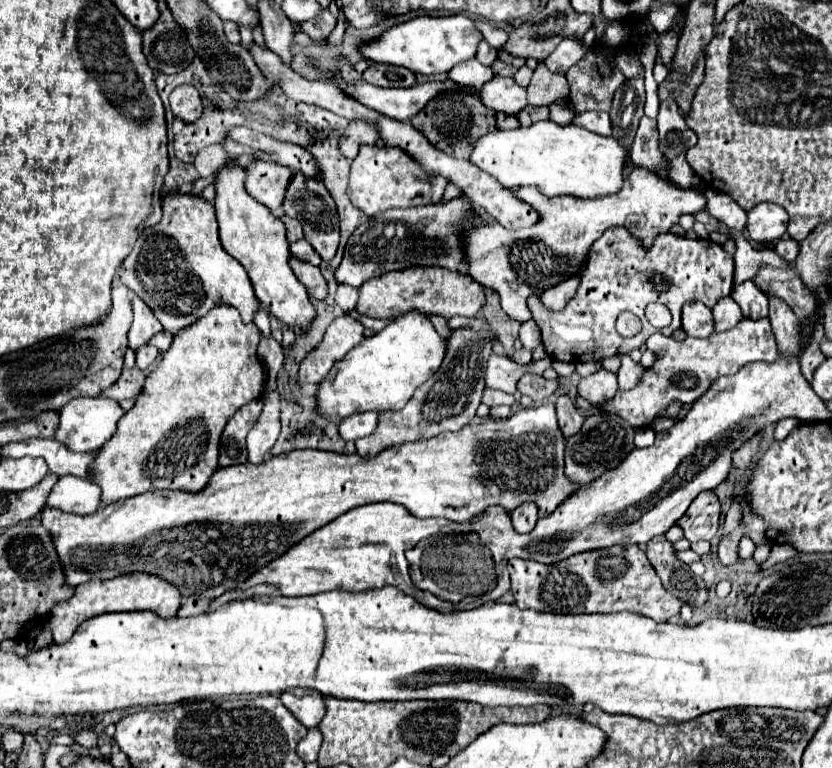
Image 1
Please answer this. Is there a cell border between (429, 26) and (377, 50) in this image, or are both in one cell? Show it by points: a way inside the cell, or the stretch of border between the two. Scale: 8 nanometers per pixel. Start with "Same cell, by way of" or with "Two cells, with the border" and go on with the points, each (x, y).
Same cell, by way of (407, 54)

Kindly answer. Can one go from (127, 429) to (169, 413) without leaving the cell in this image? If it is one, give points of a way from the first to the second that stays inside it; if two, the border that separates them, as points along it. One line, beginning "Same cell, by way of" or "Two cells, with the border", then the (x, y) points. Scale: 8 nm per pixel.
Same cell, by way of (148, 422)

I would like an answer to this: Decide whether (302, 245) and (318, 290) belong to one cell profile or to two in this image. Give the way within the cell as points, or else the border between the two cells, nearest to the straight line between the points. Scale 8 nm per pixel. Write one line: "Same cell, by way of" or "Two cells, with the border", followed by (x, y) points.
Two cells, with the border (291, 254), (294, 257), (300, 258), (302, 261), (307, 261), (312, 265), (319, 266)

